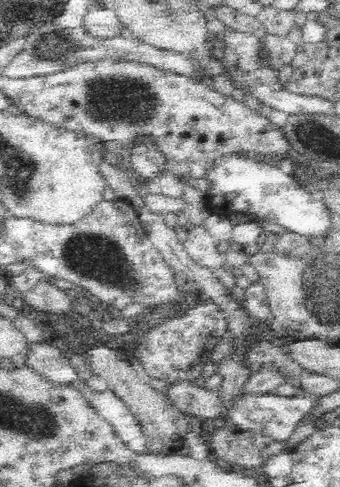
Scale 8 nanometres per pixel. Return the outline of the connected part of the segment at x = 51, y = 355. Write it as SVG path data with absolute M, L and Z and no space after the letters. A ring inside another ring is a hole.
M30 343L30 355L26 364L34 367L39 374L56 383L72 383L78 379L69 356L63 348L47 343Z

